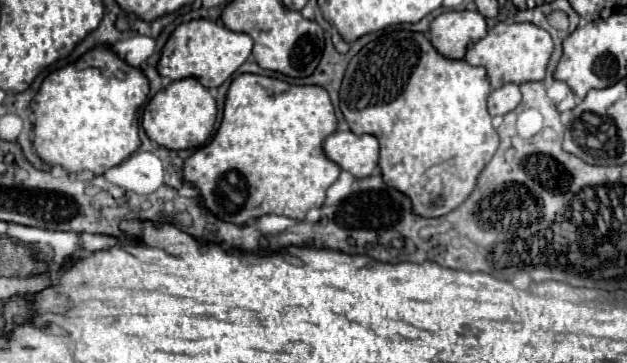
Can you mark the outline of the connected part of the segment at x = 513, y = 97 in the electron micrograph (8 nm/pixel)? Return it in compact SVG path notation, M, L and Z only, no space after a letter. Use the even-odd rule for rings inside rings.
M507 83L507 85L503 85L503 87L498 87L497 89L493 89L493 87L491 87L491 93L489 93L489 97L487 97L487 108L489 115L491 115L491 125L493 125L493 129L497 131L497 135L499 135L498 129L500 125L503 123L507 114L513 111L513 109L515 109L521 103L521 101L522 101L522 93L519 85L515 83Z

